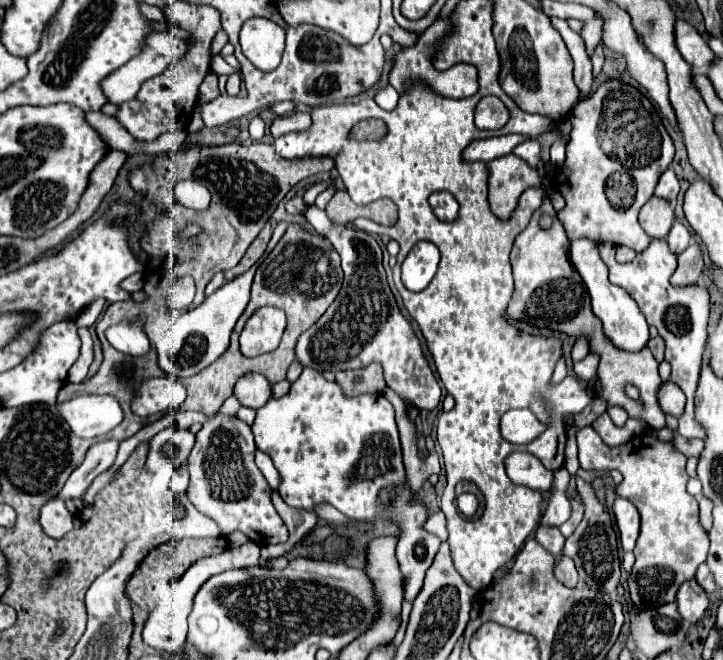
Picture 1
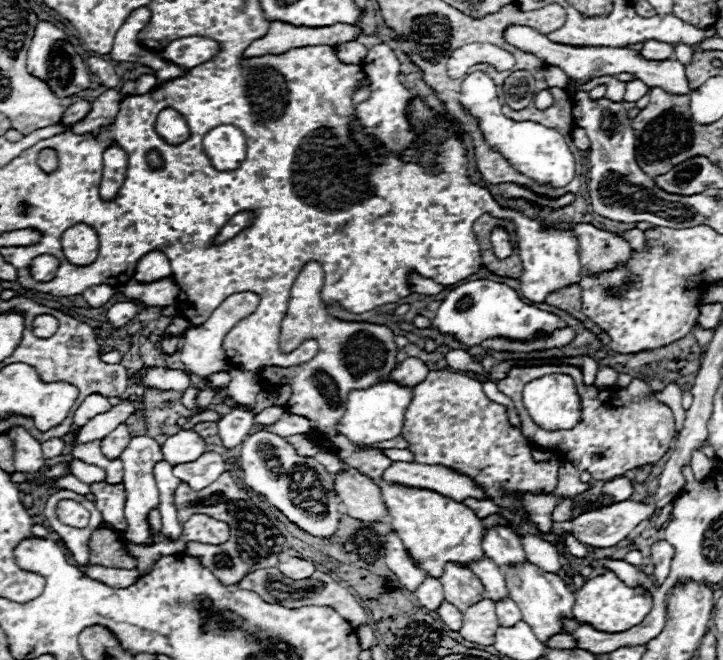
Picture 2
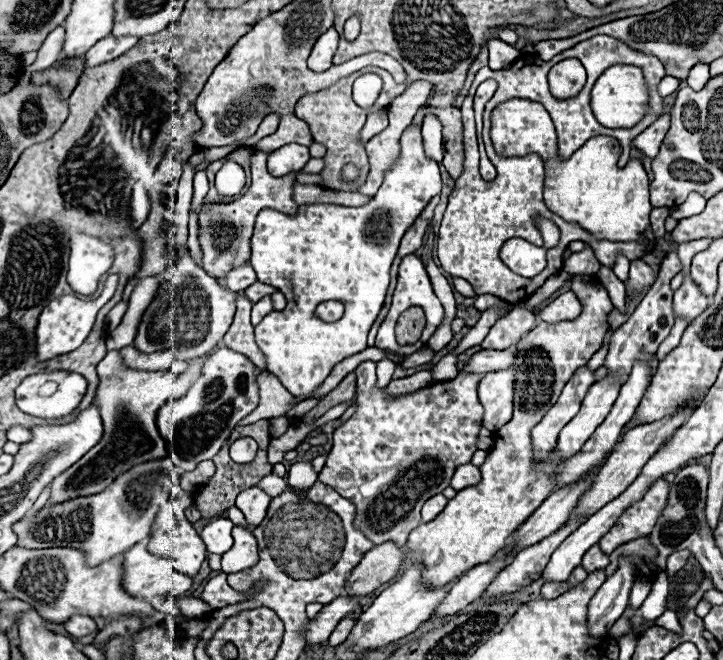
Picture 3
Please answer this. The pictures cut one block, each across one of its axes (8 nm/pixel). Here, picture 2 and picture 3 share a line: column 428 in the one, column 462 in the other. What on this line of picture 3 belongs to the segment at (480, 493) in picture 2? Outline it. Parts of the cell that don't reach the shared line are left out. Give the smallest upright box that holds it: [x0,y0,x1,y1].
[450,464,482,490]

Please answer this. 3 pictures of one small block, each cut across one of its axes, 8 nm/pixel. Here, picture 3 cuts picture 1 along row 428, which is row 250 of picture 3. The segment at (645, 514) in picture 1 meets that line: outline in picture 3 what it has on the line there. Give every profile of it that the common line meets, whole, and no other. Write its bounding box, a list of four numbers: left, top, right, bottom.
[562,242,600,274]

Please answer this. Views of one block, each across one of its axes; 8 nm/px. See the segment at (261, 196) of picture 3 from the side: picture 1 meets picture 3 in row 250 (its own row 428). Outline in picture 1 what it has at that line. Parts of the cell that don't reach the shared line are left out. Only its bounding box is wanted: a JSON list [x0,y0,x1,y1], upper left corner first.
[188,416,288,546]

